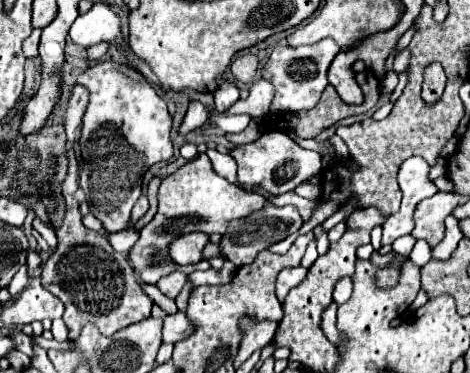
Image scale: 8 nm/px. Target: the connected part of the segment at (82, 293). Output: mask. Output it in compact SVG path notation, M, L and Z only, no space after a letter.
M82 85L74 87L70 97L70 107L64 117L66 135L68 135L68 157L70 157L68 177L62 183L62 195L66 199L66 217L62 227L56 231L58 247L42 265L42 275L40 275L42 287L64 303L64 323L68 327L68 339L76 339L76 335L80 335L82 327L88 323L96 325L104 337L110 337L116 331L150 317L150 309L152 309L152 299L138 285L132 265L112 249L104 233L84 227L78 201L74 199L74 193L78 189L78 165L72 151L72 143L74 143L74 133L82 123L82 115L86 111L88 101L88 89Z

